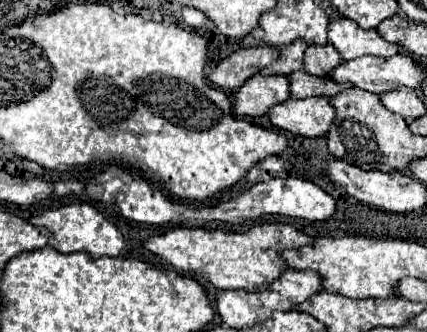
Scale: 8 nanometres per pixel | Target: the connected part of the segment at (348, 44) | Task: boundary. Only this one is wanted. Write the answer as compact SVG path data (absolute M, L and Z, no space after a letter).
M334 19L328 27L328 43L332 43L342 59L356 59L362 55L392 57L400 51L398 43L384 41L376 29L362 29L350 19Z

